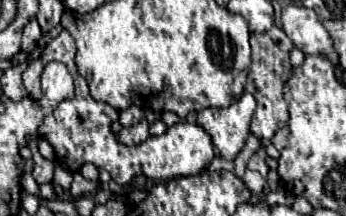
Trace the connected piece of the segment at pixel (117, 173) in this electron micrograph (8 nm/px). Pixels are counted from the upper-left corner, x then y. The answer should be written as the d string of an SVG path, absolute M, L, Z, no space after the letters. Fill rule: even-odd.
M62 30L52 42L46 44L42 56L30 62L22 74L28 98L34 102L42 100L40 74L48 62L56 60L56 62L66 64L68 72L74 78L74 88L76 88L74 98L62 100L60 104L56 104L56 108L50 114L46 114L42 124L38 126L38 136L50 142L50 146L54 148L56 160L62 168L74 174L82 168L82 164L92 162L94 166L104 168L112 176L112 180L118 184L128 184L138 174L144 174L146 178L152 178L152 180L172 180L180 176L202 174L208 168L208 164L214 158L214 144L212 144L212 138L206 134L206 130L194 122L174 124L162 136L150 136L148 140L136 146L126 146L118 142L116 132L112 132L112 122L118 120L118 110L108 106L106 102L92 98L86 78L76 70L74 56L76 56L74 38L66 30Z

